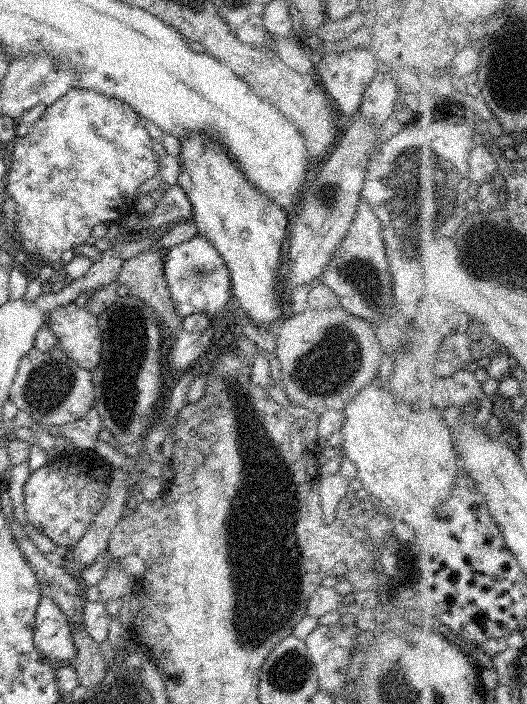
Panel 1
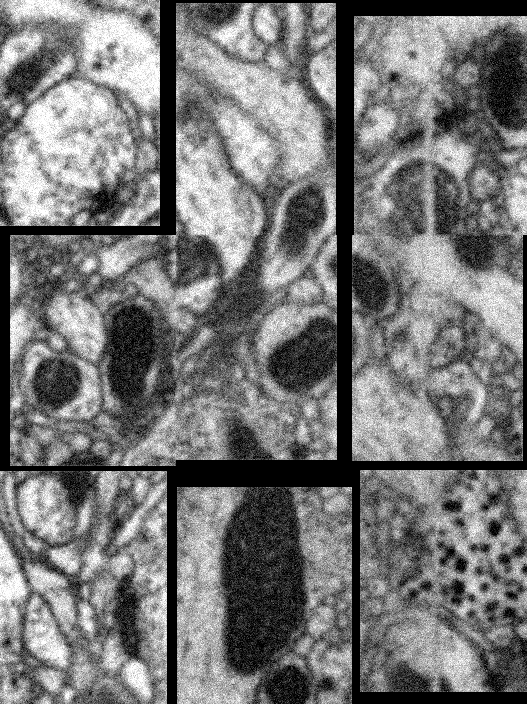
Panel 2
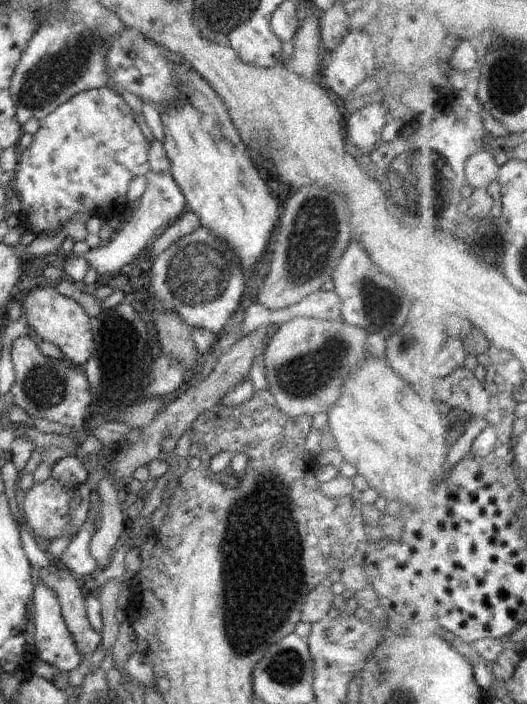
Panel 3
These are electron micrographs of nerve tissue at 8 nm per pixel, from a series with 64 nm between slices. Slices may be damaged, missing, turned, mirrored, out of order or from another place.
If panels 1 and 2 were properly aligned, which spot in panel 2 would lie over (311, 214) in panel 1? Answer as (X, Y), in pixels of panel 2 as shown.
(295, 216)

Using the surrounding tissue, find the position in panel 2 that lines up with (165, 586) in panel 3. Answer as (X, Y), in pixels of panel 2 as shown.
(156, 587)

